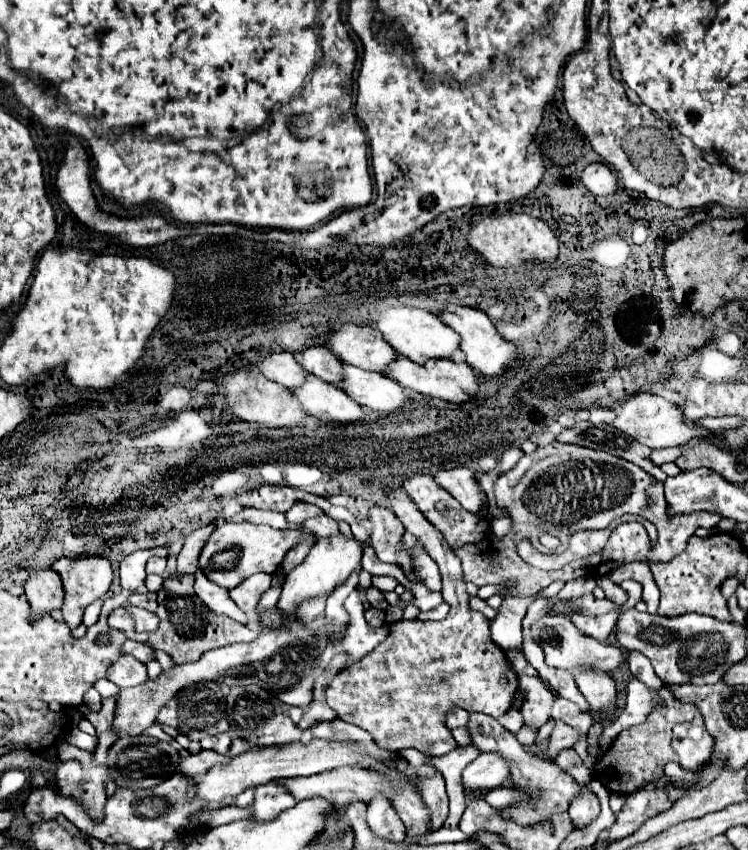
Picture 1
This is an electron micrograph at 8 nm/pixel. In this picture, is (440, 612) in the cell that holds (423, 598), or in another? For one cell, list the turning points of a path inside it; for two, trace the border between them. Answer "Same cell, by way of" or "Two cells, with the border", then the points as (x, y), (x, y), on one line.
Two cells, with the border (421, 611), (430, 611), (431, 609), (435, 609), (435, 607), (438, 607), (441, 603), (444, 603)

